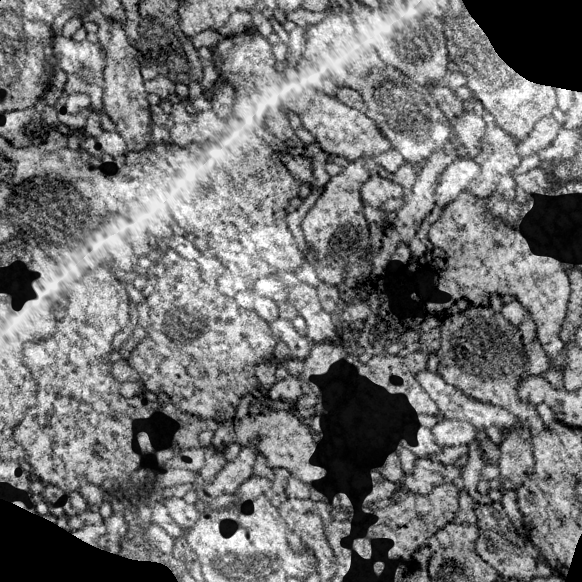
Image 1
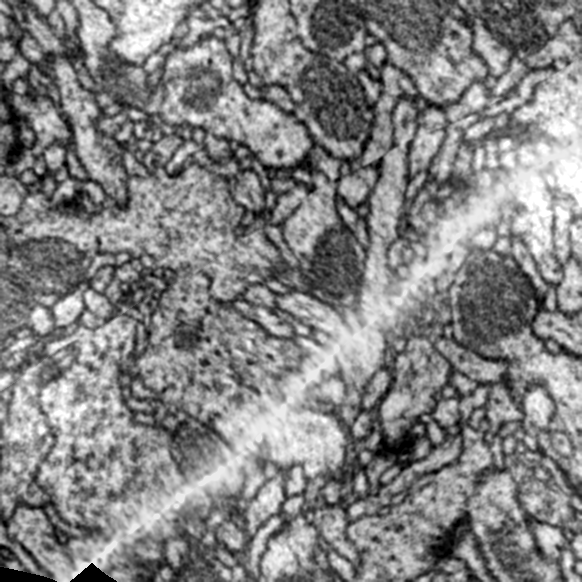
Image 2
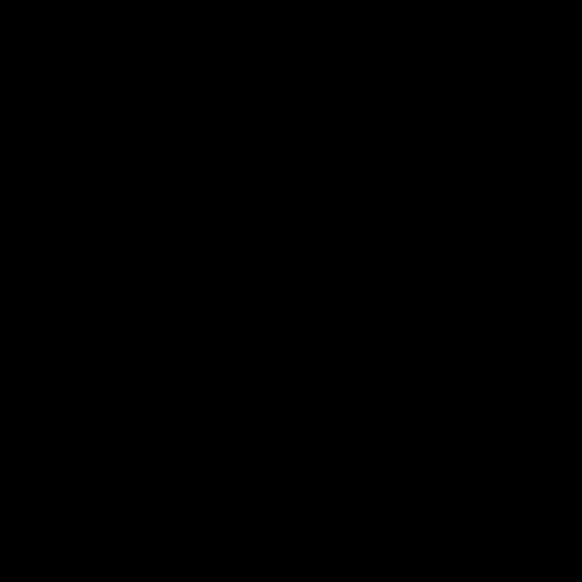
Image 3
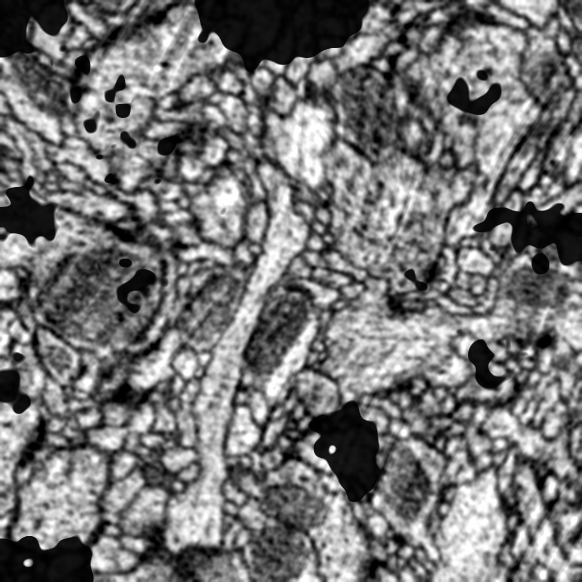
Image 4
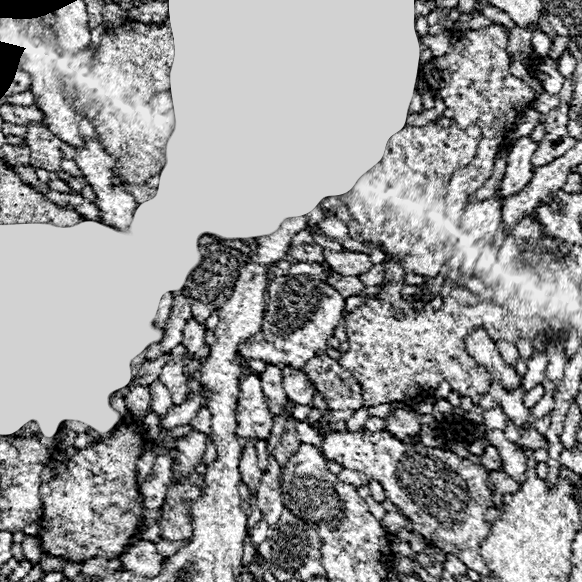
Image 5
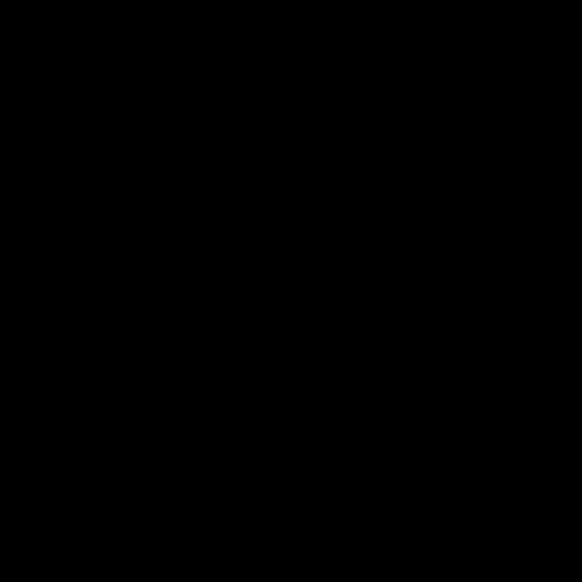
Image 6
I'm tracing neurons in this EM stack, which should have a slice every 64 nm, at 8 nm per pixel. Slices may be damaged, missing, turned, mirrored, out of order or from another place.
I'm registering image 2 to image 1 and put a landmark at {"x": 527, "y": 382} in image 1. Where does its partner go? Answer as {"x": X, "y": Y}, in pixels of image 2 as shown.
{"x": 529, "y": 318}

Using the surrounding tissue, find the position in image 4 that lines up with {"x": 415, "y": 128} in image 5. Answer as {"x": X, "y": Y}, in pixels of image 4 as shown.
{"x": 415, "y": 161}

